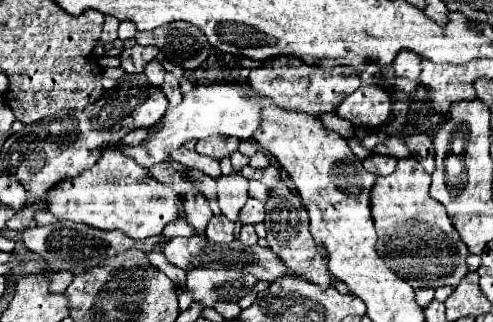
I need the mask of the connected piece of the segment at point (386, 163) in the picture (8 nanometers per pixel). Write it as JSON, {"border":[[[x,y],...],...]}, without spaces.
{"border":[[[370,154],[364,162],[364,168],[368,170],[368,172],[372,172],[374,176],[388,176],[388,174],[392,174],[394,172],[394,168],[396,168],[396,158],[392,158],[392,156],[382,156],[382,154]]]}

